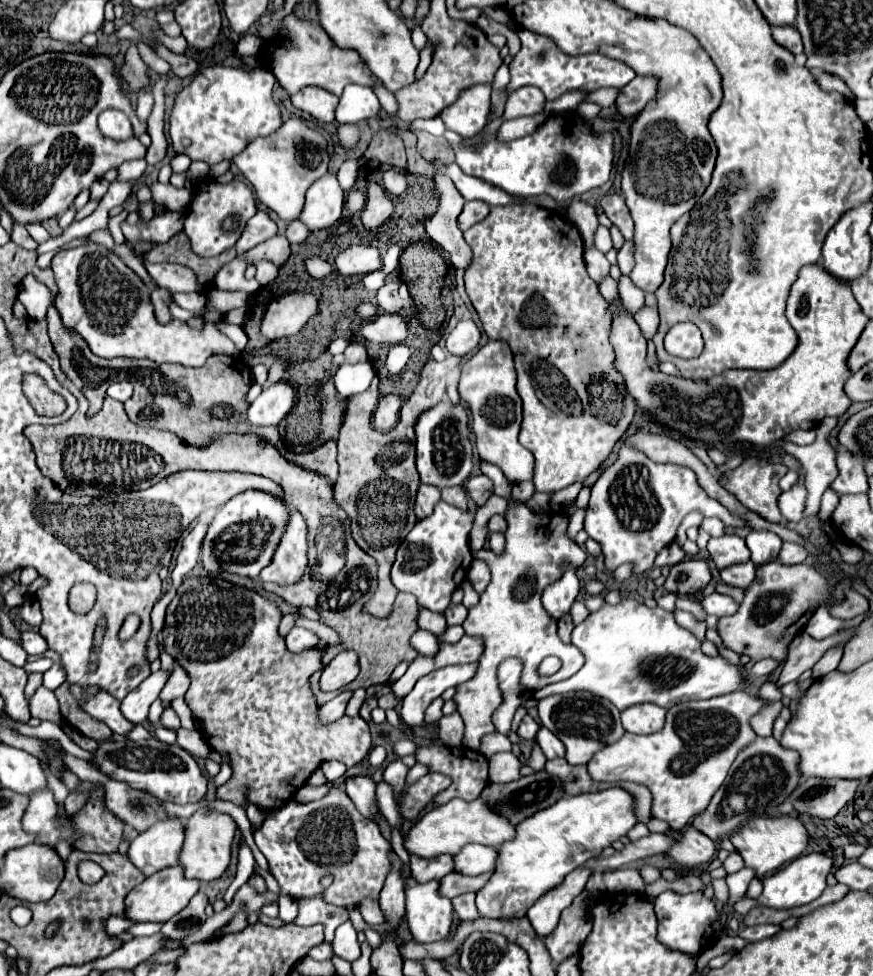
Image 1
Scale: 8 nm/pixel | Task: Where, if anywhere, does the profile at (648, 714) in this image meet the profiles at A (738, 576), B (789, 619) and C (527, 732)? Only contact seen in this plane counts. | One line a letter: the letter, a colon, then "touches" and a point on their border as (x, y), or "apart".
A: apart
B: apart
C: apart

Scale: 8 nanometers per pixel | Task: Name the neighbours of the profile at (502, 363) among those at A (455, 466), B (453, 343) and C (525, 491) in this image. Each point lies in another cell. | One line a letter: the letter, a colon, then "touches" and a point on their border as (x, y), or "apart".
A: touches (468, 422)
B: touches (471, 353)
C: touches (521, 481)

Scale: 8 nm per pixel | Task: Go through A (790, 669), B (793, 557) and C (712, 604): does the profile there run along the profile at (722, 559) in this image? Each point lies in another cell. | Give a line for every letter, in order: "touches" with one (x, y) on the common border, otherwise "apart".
A: apart
B: apart
C: apart

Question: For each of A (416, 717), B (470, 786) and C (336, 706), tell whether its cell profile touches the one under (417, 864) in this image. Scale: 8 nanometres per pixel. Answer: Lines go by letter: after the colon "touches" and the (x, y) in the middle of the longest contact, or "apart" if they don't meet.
A: apart
B: apart
C: apart

